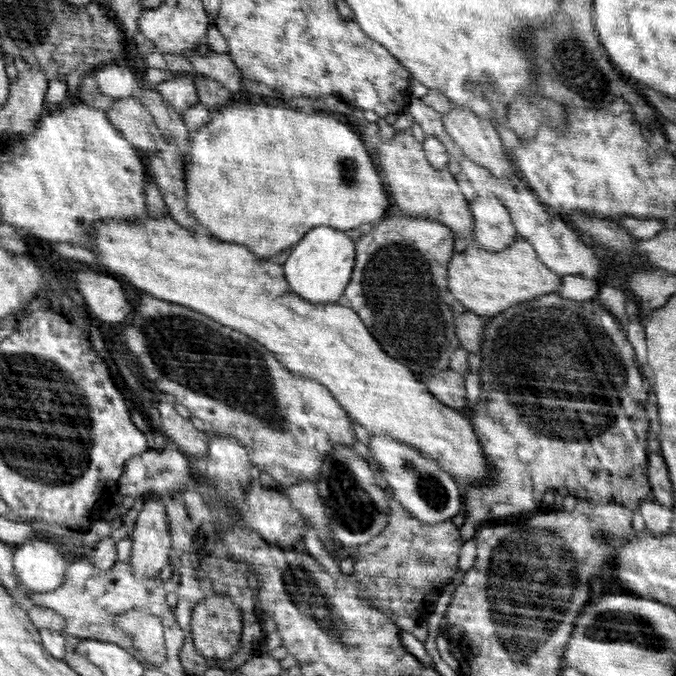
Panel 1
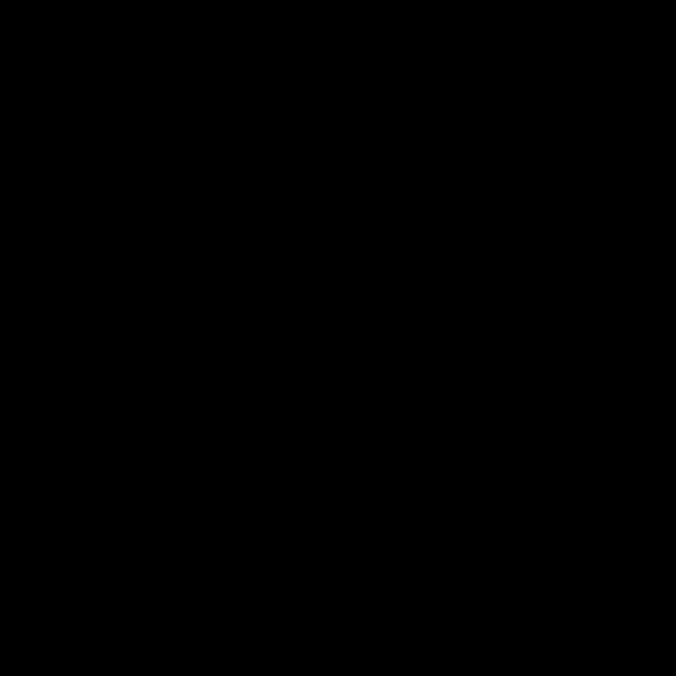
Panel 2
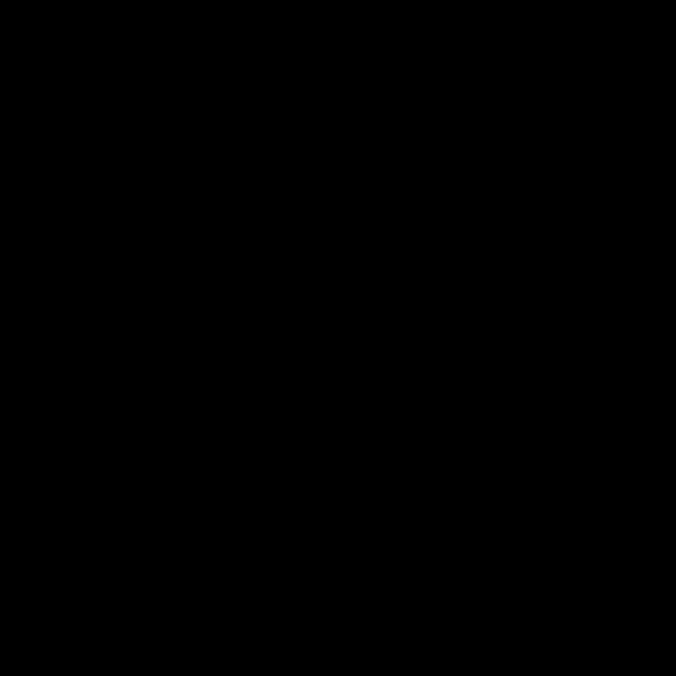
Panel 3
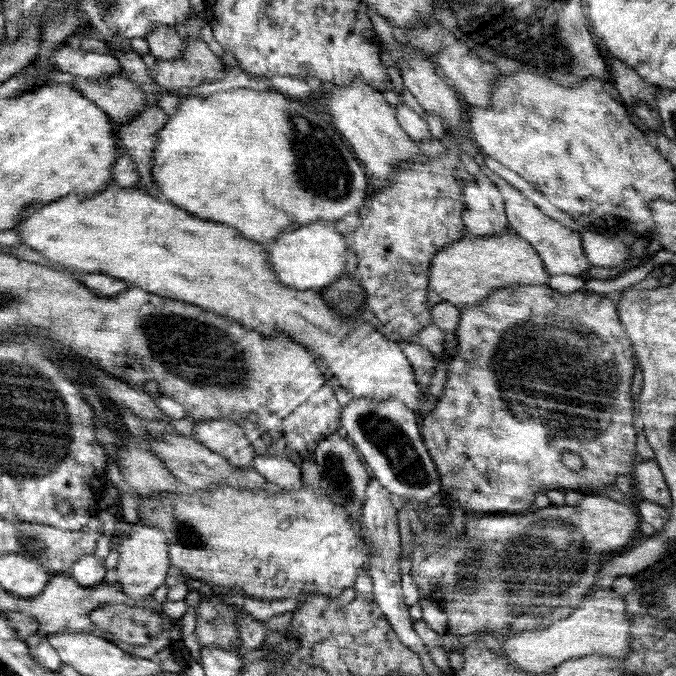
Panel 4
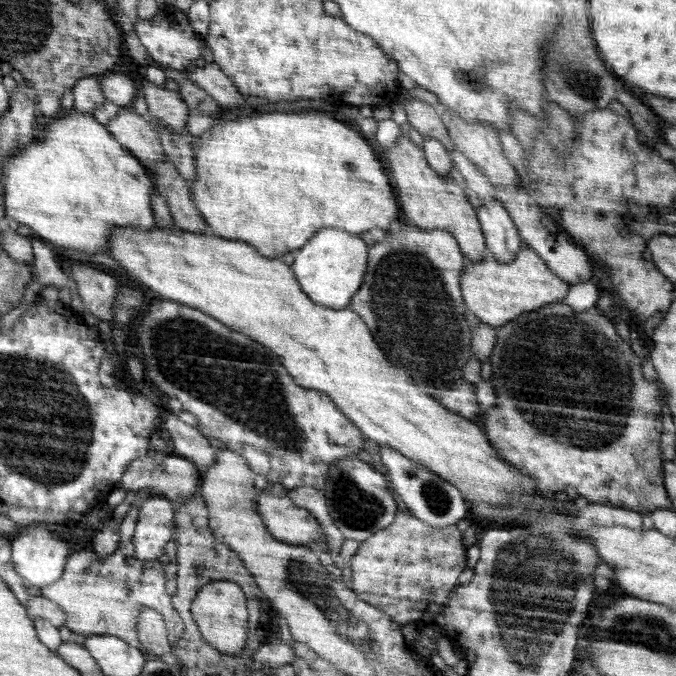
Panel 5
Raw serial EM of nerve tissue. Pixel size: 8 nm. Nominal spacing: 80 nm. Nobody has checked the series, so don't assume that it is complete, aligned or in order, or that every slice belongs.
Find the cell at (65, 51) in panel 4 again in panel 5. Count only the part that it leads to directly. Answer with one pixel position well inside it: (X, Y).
(119, 89)

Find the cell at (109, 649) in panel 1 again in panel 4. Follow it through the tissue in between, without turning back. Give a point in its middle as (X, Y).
(97, 658)

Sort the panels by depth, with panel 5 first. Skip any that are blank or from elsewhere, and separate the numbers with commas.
5, 1, 4

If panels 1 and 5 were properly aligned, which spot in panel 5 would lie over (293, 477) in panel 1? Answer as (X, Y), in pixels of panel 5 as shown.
(294, 479)

